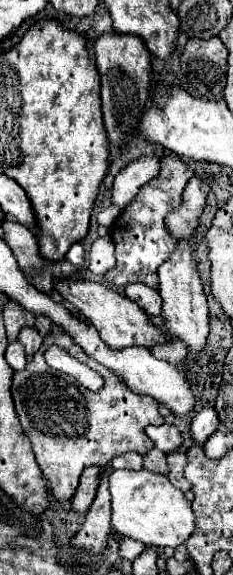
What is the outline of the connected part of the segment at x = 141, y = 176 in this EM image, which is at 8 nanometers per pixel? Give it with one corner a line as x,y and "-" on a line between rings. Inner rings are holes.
141,156
133,160
115,176
113,186
111,186
111,204
119,208
127,206
127,202
135,198
139,188
147,184
151,178
155,178
157,174
159,174
159,158

